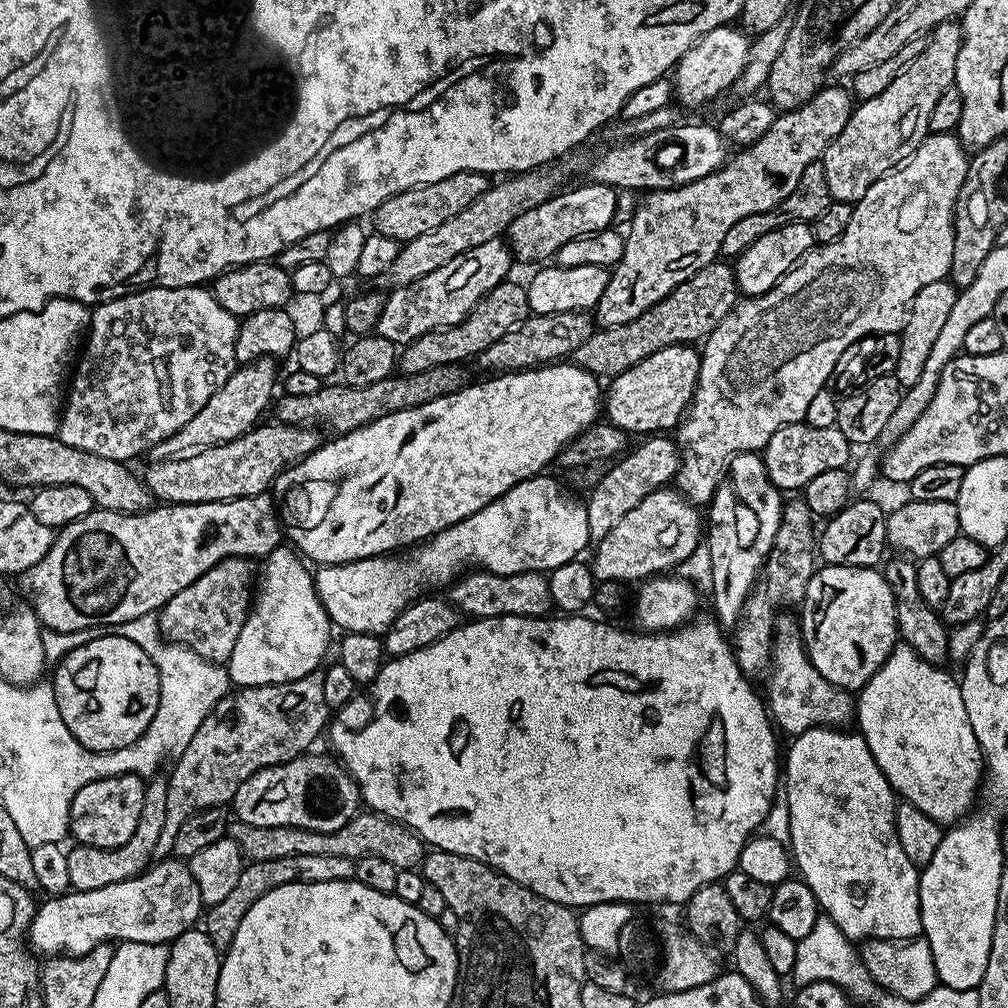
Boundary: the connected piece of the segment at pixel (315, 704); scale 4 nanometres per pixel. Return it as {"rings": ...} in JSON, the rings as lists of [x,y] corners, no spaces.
{"rings":[[[314,671],[301,680],[240,688],[236,700],[225,698],[216,703],[202,726],[198,726],[194,738],[190,738],[190,746],[175,757],[172,773],[167,773],[166,822],[153,857],[171,857],[182,824],[197,812],[231,805],[238,786],[260,768],[286,763],[313,747],[311,744],[330,720],[323,682],[323,675]]]}

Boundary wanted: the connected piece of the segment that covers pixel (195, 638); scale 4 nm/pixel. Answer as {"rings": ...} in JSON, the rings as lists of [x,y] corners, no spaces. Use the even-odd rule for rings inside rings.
{"rings":[[[231,556],[218,562],[206,574],[199,576],[186,590],[178,590],[170,602],[166,602],[158,613],[160,633],[164,639],[173,644],[184,644],[194,654],[210,664],[227,665],[230,654],[234,654],[238,634],[244,632],[244,623],[250,615],[250,605],[254,599],[254,568],[253,561],[243,556]]]}

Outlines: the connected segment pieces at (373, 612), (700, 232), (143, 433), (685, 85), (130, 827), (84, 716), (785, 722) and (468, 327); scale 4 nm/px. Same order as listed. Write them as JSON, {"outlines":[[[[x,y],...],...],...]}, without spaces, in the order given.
{"outlines":[[[[541,474],[539,476],[531,476],[531,478],[528,479],[528,480],[523,480],[522,482],[518,482],[510,490],[506,490],[506,494],[502,494],[501,496],[499,496],[499,498],[497,498],[497,500],[495,500],[494,502],[490,502],[486,506],[482,506],[482,510],[478,510],[474,514],[470,514],[462,522],[458,522],[454,526],[450,526],[446,530],[442,530],[441,532],[438,533],[437,536],[433,536],[430,542],[424,542],[424,543],[421,543],[419,546],[413,547],[411,549],[411,551],[409,551],[407,554],[396,554],[396,555],[394,555],[394,554],[386,555],[385,554],[383,556],[371,556],[371,558],[369,558],[369,560],[355,560],[354,562],[350,562],[349,564],[325,564],[323,566],[317,567],[315,569],[315,572],[314,572],[314,579],[316,581],[316,593],[318,594],[318,598],[322,602],[322,606],[326,610],[326,614],[328,615],[328,619],[332,621],[333,625],[335,625],[335,627],[337,629],[344,628],[344,629],[340,629],[340,630],[343,630],[345,633],[371,632],[373,634],[383,634],[383,633],[387,632],[389,626],[391,626],[392,623],[394,623],[396,621],[396,619],[398,618],[398,614],[402,614],[402,610],[406,610],[407,608],[409,608],[410,605],[412,605],[415,602],[415,600],[421,599],[421,597],[423,597],[425,595],[426,589],[424,589],[424,587],[428,587],[428,590],[432,590],[432,589],[436,589],[436,588],[432,588],[434,586],[440,588],[444,584],[444,586],[443,586],[443,588],[444,588],[445,586],[451,585],[453,583],[453,581],[455,581],[457,579],[457,577],[459,577],[461,575],[461,573],[463,573],[465,571],[465,569],[467,569],[469,566],[475,566],[477,569],[483,570],[485,572],[493,572],[496,575],[514,575],[514,574],[518,574],[519,572],[538,572],[538,573],[548,574],[552,571],[553,568],[560,567],[564,563],[570,563],[571,560],[577,559],[577,557],[579,557],[581,555],[581,553],[579,553],[579,552],[582,551],[584,547],[586,547],[586,546],[589,547],[589,544],[590,544],[590,541],[589,541],[589,538],[588,538],[588,509],[587,509],[587,507],[585,507],[585,505],[583,503],[581,503],[581,501],[580,501],[580,504],[579,504],[579,502],[576,501],[575,498],[572,497],[570,493],[564,492],[563,486],[560,485],[559,482],[556,481],[554,477],[548,476],[548,475],[549,474]]],[[[821,87],[820,91],[812,95],[811,100],[807,100],[800,107],[781,111],[774,126],[770,126],[770,130],[766,130],[766,134],[762,134],[758,142],[737,151],[737,156],[728,158],[716,172],[698,178],[688,185],[649,191],[637,203],[634,222],[626,229],[622,258],[616,263],[616,267],[611,269],[606,290],[602,290],[602,298],[598,298],[594,309],[595,323],[602,328],[613,328],[626,326],[626,322],[634,322],[638,314],[646,314],[650,306],[662,302],[662,298],[666,298],[666,294],[686,282],[686,278],[698,274],[698,270],[713,263],[720,256],[722,238],[726,238],[729,230],[738,222],[742,222],[742,218],[774,210],[786,198],[790,198],[806,166],[817,163],[823,157],[824,151],[834,142],[834,138],[842,134],[842,126],[846,126],[852,116],[853,107],[854,97],[847,87]]],[[[204,286],[141,288],[138,292],[127,292],[124,296],[105,300],[104,303],[95,305],[90,312],[90,323],[86,329],[86,343],[83,345],[82,355],[79,357],[79,360],[81,359],[80,365],[78,365],[78,360],[71,373],[70,387],[67,389],[66,399],[62,404],[58,439],[66,446],[74,446],[78,450],[86,450],[90,454],[102,454],[102,458],[114,458],[125,462],[132,462],[132,459],[142,452],[147,453],[158,442],[162,442],[178,430],[182,430],[182,426],[186,426],[186,422],[190,422],[190,418],[194,418],[194,414],[198,414],[198,410],[202,410],[202,406],[206,406],[206,402],[210,402],[210,398],[223,386],[226,378],[230,378],[232,373],[236,371],[238,367],[236,359],[237,327],[237,317],[222,310],[222,306],[218,306],[211,291]]],[[[721,26],[695,40],[682,54],[674,69],[674,96],[688,108],[700,108],[714,99],[719,92],[731,89],[748,61],[749,33],[736,26]]],[[[122,773],[82,786],[74,794],[69,810],[68,831],[71,839],[77,845],[98,848],[116,848],[129,842],[142,815],[145,787],[145,781],[134,773]]],[[[103,634],[97,640],[86,642],[68,653],[55,665],[56,680],[51,681],[52,693],[56,695],[62,722],[74,734],[82,746],[94,752],[114,751],[130,747],[150,726],[160,701],[160,675],[151,658],[129,638]]],[[[781,614],[776,617],[776,630],[772,637],[772,662],[770,671],[767,673],[768,696],[766,692],[766,707],[774,721],[775,727],[781,733],[792,732],[799,734],[811,728],[830,728],[844,726],[847,720],[851,721],[854,716],[853,693],[834,686],[818,674],[818,670],[810,662],[808,652],[804,649],[804,639],[800,636],[800,625],[795,615]]],[[[509,278],[490,290],[472,308],[472,313],[465,320],[449,328],[436,328],[430,334],[422,334],[414,342],[403,345],[402,368],[404,372],[418,374],[422,370],[434,370],[434,366],[447,364],[464,364],[468,359],[479,357],[486,346],[498,342],[510,330],[514,330],[529,316],[528,289],[523,283],[515,284],[515,279]]]]}

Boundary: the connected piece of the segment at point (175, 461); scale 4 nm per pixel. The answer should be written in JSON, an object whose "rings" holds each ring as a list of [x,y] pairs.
{"rings":[[[261,423],[224,444],[149,463],[149,468],[142,472],[142,479],[153,497],[164,504],[201,504],[268,492],[284,469],[304,460],[322,443],[321,433],[315,427],[271,423]]]}

